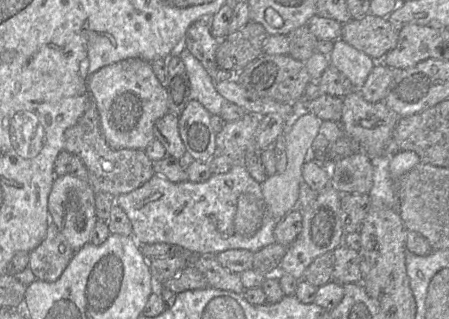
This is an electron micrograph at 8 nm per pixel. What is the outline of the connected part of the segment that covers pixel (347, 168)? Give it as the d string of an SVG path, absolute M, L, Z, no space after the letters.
M363 151L338 159L329 165L331 185L340 193L369 194L373 182L370 157Z

